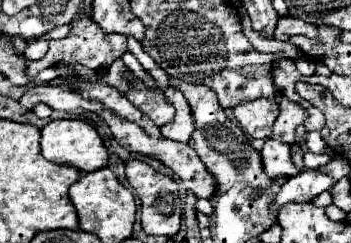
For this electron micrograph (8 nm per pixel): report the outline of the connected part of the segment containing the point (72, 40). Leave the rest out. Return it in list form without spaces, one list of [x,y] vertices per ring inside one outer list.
[[[76,18],[72,22],[72,32],[64,40],[50,40],[50,50],[46,52],[44,58],[40,58],[40,60],[24,58],[24,74],[28,74],[26,78],[34,80],[40,70],[56,66],[60,62],[82,64],[82,66],[88,66],[92,70],[98,70],[100,66],[110,66],[112,60],[122,56],[124,50],[126,50],[126,38],[124,36],[120,36],[120,34],[106,34],[90,18]]]

